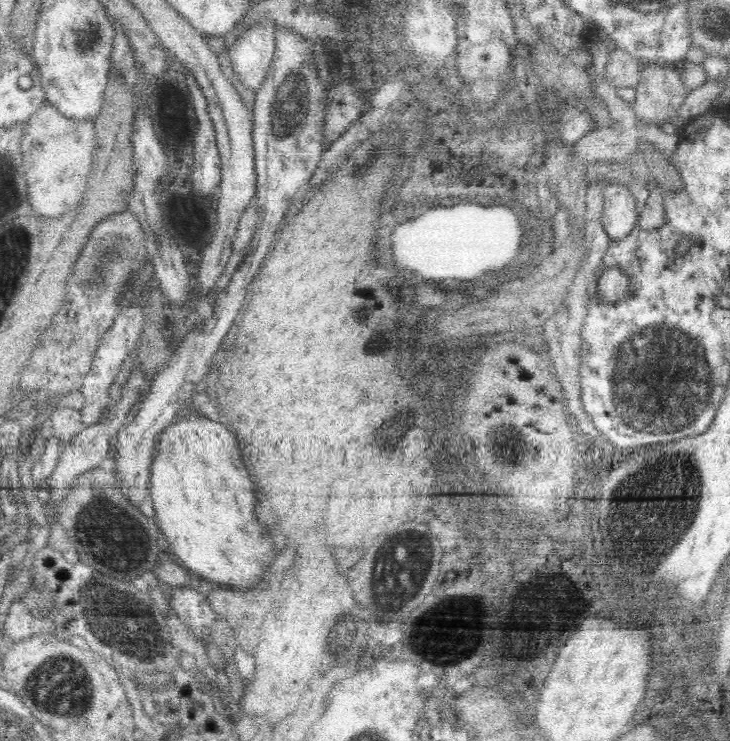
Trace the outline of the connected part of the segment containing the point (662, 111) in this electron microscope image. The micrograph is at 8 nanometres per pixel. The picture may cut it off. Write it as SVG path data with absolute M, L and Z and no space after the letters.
M655 62L644 63L640 70L640 82L635 90L637 93L632 105L636 115L656 128L670 122L675 125L680 135L686 124L682 122L677 110L683 105L686 96L692 92L692 89L684 86L678 67L675 65L663 66L655 64Z

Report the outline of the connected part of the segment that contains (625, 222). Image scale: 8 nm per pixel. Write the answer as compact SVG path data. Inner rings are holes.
M616 184L604 189L604 210L600 222L611 241L628 238L637 228L639 214L636 208L635 189Z

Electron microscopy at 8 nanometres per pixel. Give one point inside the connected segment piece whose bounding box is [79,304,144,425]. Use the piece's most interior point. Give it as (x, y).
(124, 335)

